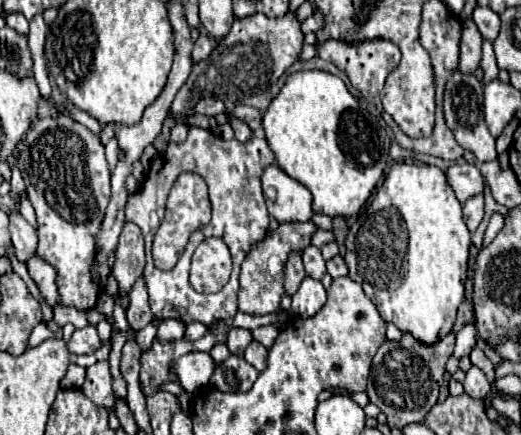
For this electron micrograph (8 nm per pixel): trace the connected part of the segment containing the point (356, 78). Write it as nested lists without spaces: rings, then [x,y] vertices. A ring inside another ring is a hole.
[[[327,40],[321,46],[317,46],[317,54],[323,60],[333,62],[339,70],[343,70],[349,76],[351,84],[359,90],[359,94],[367,102],[375,104],[381,110],[381,90],[383,90],[385,78],[401,62],[401,52],[399,52],[399,48],[393,42],[387,42],[387,40],[369,40],[369,42],[363,42],[359,46],[349,46],[349,44],[343,44],[341,40]]]

